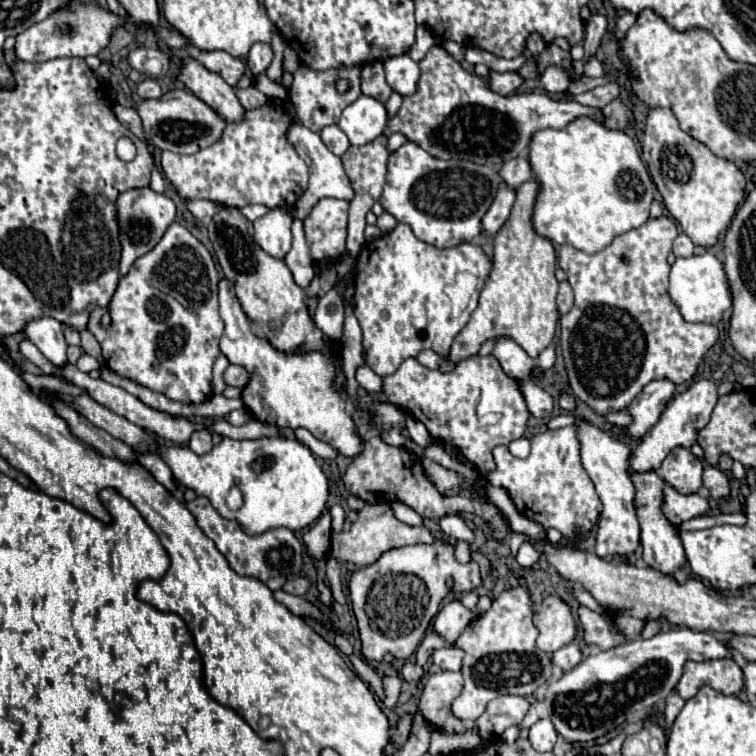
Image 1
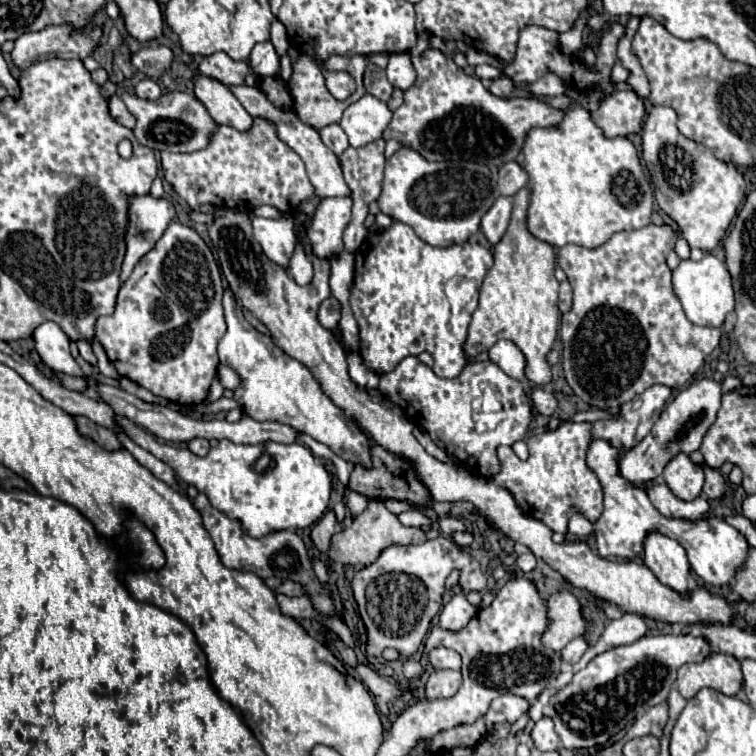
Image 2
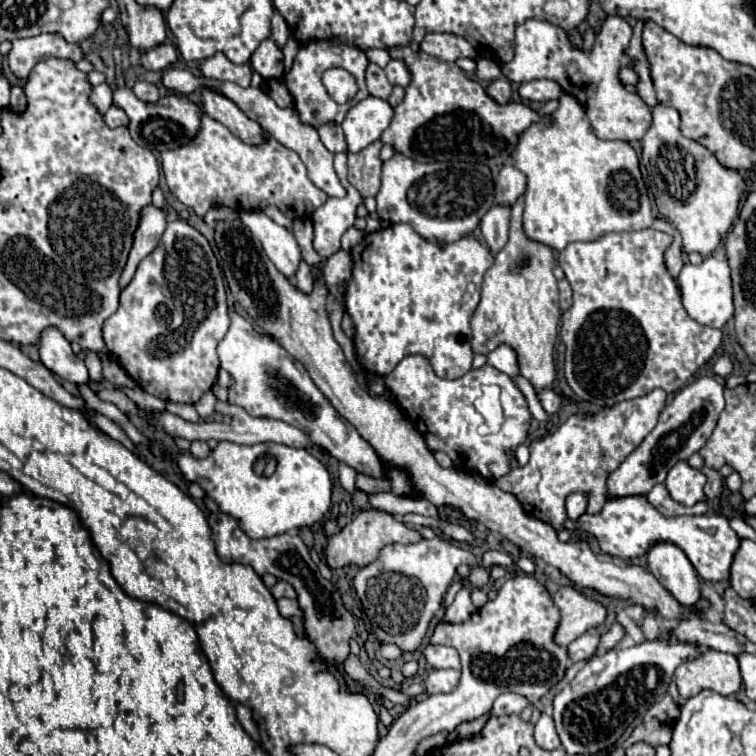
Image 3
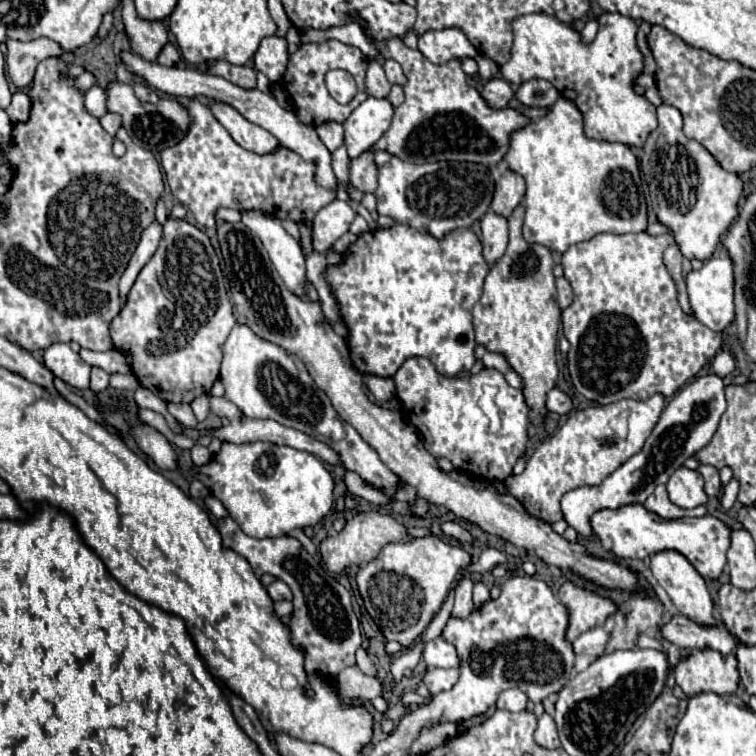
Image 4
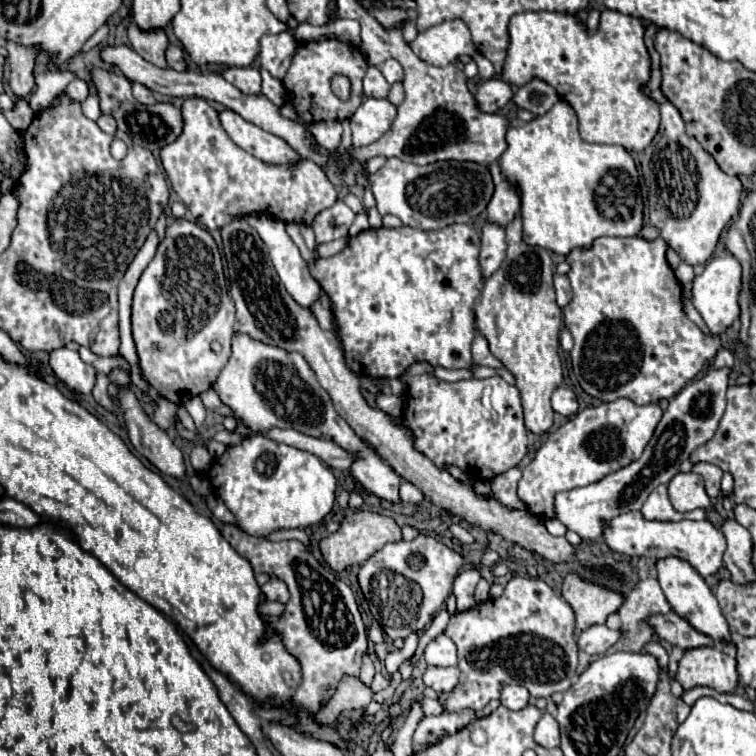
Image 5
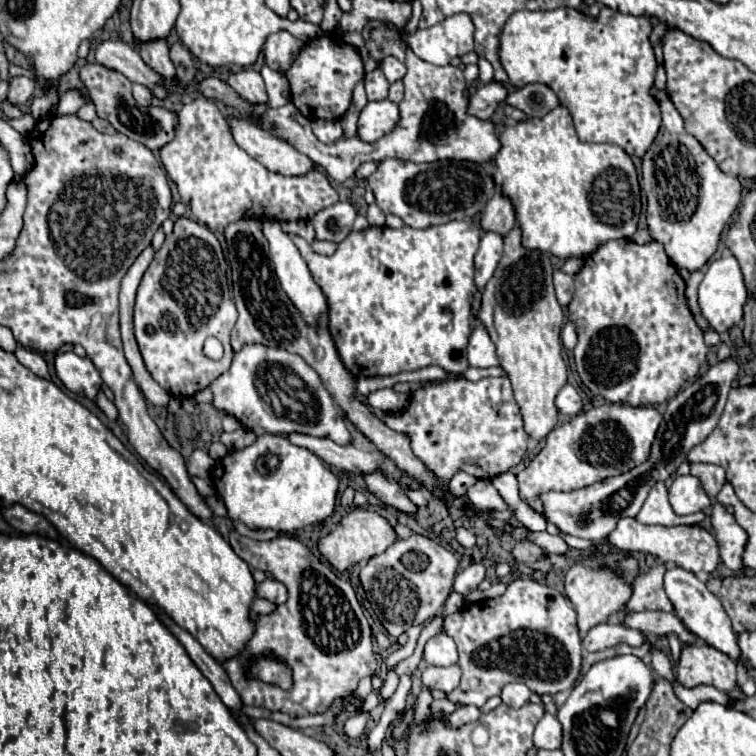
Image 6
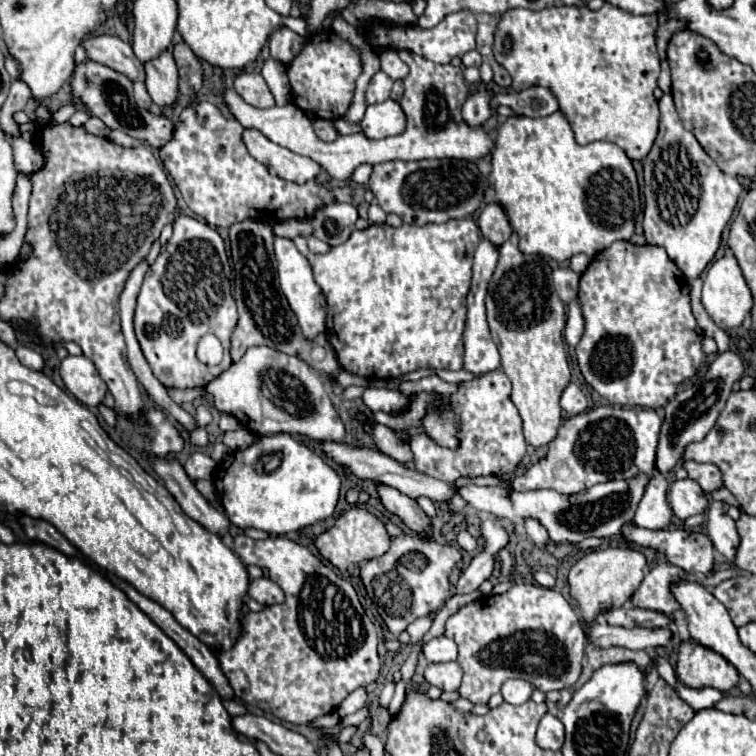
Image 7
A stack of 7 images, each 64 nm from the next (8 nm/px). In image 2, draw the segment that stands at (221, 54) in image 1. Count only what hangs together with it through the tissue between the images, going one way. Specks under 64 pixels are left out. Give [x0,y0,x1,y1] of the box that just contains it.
[198,52,250,86]

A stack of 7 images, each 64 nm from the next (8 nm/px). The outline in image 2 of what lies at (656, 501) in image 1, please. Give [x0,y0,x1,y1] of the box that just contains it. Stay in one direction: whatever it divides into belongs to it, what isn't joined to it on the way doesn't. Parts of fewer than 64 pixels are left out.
[644,530,690,592]

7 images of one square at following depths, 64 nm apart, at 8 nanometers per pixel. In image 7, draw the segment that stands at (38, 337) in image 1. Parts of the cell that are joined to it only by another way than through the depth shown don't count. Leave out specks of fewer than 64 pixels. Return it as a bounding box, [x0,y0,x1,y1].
[60,354,106,406]

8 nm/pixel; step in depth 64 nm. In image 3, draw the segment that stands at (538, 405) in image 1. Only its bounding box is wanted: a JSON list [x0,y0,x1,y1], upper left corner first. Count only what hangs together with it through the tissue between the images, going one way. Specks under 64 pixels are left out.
[538,390,560,414]

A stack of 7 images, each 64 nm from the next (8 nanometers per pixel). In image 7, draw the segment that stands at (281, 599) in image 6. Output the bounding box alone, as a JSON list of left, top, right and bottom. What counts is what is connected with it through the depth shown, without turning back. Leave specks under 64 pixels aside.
[248,576,284,604]

